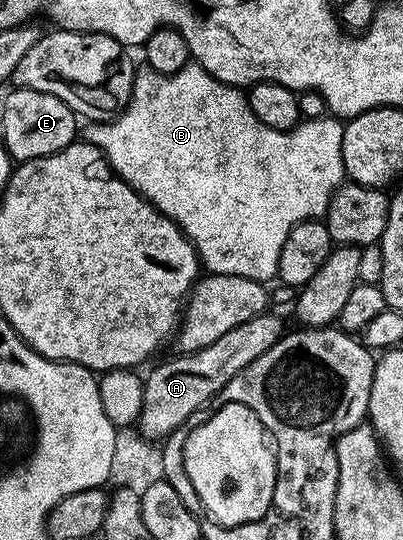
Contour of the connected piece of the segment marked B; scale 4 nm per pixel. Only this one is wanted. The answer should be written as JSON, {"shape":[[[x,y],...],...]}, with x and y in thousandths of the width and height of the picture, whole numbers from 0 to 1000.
{"shape":[[[471,119],[444,126],[444,133],[432,137],[397,137],[367,126],[350,126],[330,139],[330,169],[310,202],[275,226],[233,226],[213,231],[213,241],[211,235],[206,241],[206,256],[208,261],[256,281],[283,322],[298,326],[325,348],[335,348],[335,356],[355,361],[387,389],[404,393],[404,400],[422,404],[467,437],[469,450],[489,461],[496,491],[516,506],[603,511],[613,519],[667,526],[687,515],[692,467],[702,467],[702,452],[712,452],[712,437],[722,437],[722,422],[732,422],[747,411],[804,406],[816,393],[826,357],[861,330],[849,287],[854,231],[834,217],[804,217],[777,219],[769,226],[749,222],[720,241],[663,237],[663,230],[653,230],[653,222],[643,222],[643,215],[623,207],[618,183],[605,165],[546,152],[501,122]]]}

